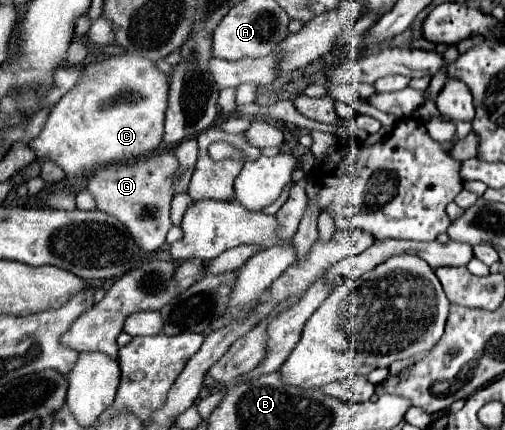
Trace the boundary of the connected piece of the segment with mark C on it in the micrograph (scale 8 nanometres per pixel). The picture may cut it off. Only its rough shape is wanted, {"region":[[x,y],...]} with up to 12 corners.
{"region":[[88,64],[30,142],[66,176],[162,144],[168,76]]}

